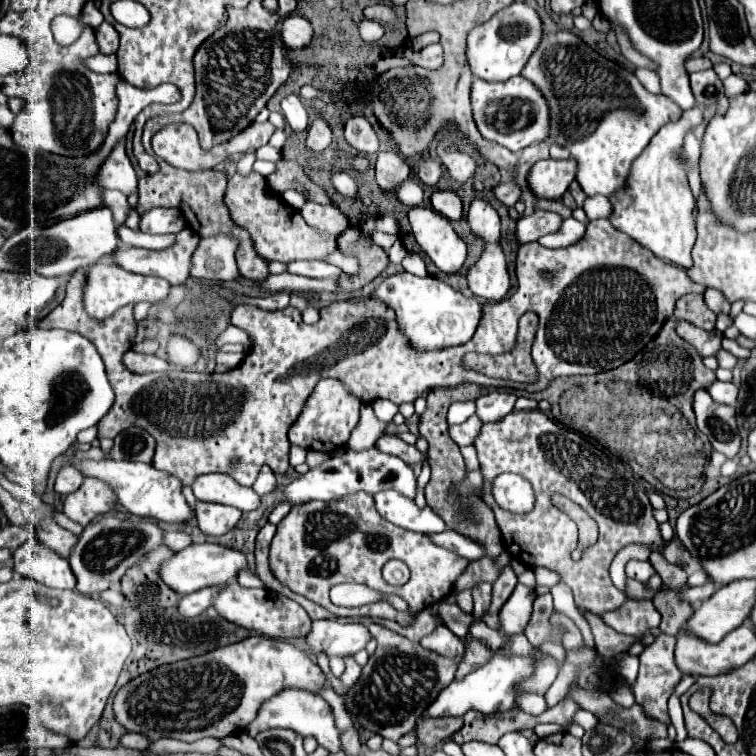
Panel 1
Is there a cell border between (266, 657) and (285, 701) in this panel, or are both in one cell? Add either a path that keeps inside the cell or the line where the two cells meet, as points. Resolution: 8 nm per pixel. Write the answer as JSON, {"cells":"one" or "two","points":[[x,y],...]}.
{"cells":"two","points":[[246,731],[246,728],[258,717],[264,702],[271,700],[277,693],[293,688],[319,694]]}

